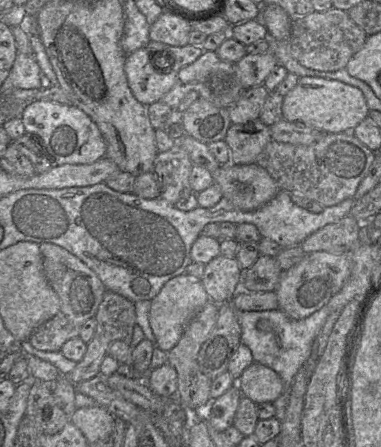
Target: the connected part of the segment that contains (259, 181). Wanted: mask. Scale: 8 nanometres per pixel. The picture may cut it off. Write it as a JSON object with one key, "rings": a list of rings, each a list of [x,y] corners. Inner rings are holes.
{"rings":[[[256,163],[221,165],[212,175],[223,197],[242,211],[262,207],[280,190],[271,175]]]}

